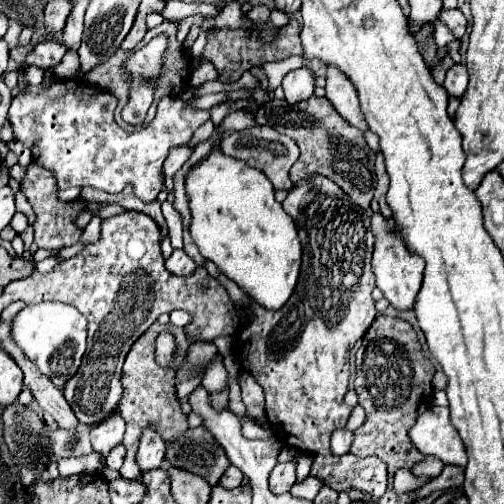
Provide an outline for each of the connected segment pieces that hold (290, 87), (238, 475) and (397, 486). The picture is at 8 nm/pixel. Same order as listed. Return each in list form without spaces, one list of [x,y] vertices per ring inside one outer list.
[[[305,66],[291,70],[283,78],[283,90],[285,90],[285,100],[289,100],[289,104],[297,104],[301,100],[311,98],[315,92],[315,72]]]
[[[229,466],[227,472],[221,476],[219,484],[225,486],[225,488],[237,488],[237,486],[241,486],[243,478],[245,478],[245,476],[243,476],[243,472],[241,472],[237,466]]]
[[[397,470],[395,478],[393,478],[393,492],[395,494],[405,494],[411,492],[413,488],[417,488],[421,482],[427,482],[429,478],[417,478],[413,476],[409,470]]]

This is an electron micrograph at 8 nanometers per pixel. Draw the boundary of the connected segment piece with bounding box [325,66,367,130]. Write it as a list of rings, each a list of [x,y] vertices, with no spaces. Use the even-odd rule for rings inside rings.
[[[329,66],[327,70],[327,98],[329,102],[333,104],[333,108],[355,128],[359,130],[365,130],[367,124],[365,124],[365,118],[361,116],[361,110],[359,110],[359,100],[357,100],[357,90],[353,88],[353,82],[343,74],[339,72],[337,68]]]

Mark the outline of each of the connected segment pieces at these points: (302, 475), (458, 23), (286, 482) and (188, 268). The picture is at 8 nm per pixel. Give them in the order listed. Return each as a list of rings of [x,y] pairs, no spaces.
[[[301,454],[297,462],[297,482],[303,482],[309,476],[309,468],[311,468],[311,458]]]
[[[441,8],[439,10],[439,14],[437,14],[437,18],[455,34],[455,38],[461,38],[463,34],[465,34],[465,26],[467,26],[467,20],[465,20],[465,16],[461,14],[461,10],[459,8],[455,8],[455,10],[449,10],[449,8]]]
[[[285,462],[285,464],[277,464],[271,474],[269,474],[269,490],[273,494],[285,494],[291,490],[291,486],[295,484],[295,464],[293,462]]]
[[[173,250],[173,254],[165,260],[165,268],[169,268],[169,272],[173,272],[173,274],[189,274],[189,272],[193,272],[195,268],[197,268],[197,264],[193,262],[193,258],[191,256],[187,256],[185,254],[185,250]]]

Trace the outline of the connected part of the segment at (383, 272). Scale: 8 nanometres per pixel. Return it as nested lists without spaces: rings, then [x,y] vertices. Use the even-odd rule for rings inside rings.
[[[381,214],[371,216],[371,228],[375,232],[375,252],[373,252],[373,272],[377,278],[377,288],[383,292],[383,296],[389,300],[393,308],[411,310],[415,304],[415,298],[421,290],[421,278],[423,278],[423,260],[419,256],[413,256],[407,252],[403,240],[395,232],[393,220],[383,218]]]

